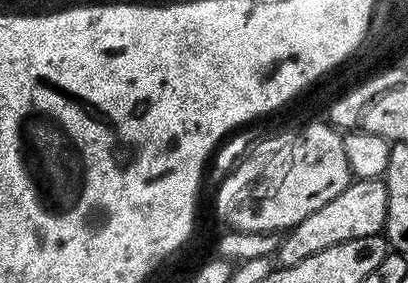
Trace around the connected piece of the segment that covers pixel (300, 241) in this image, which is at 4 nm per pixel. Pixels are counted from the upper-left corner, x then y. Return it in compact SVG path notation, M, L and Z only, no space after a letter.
M359 178L351 181L348 188L344 188L344 192L340 192L340 196L336 196L336 200L328 200L328 204L324 204L324 208L316 208L316 212L312 212L312 216L307 216L304 220L300 220L300 224L296 224L291 230L285 231L284 237L278 243L278 252L276 262L279 267L295 266L300 264L300 260L308 260L308 256L316 256L316 252L324 252L324 248L332 248L332 244L344 244L344 240L356 240L360 236L372 236L373 234L382 234L386 228L386 217L388 216L388 188L382 178L373 178L372 180L364 180Z

